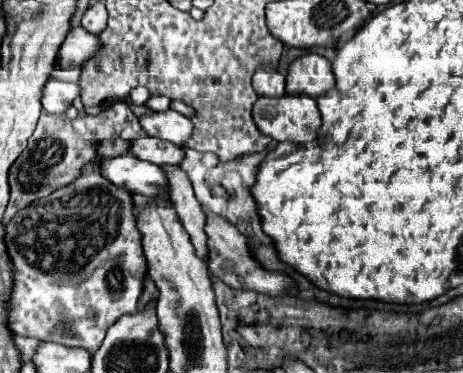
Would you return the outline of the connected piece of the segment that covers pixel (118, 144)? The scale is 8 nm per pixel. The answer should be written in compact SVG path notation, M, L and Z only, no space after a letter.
M106 139L98 145L96 157L118 157L120 153L130 153L130 141L124 139Z

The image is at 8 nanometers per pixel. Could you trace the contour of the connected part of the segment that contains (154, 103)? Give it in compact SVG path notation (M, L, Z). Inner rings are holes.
M150 95L150 99L144 103L144 107L152 109L152 111L166 111L166 109L170 109L170 99L162 97L162 95Z

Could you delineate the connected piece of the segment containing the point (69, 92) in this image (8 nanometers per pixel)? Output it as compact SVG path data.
M50 79L50 81L44 85L40 103L42 103L42 107L44 107L48 113L62 115L62 113L72 105L72 99L74 99L76 95L80 95L80 85Z

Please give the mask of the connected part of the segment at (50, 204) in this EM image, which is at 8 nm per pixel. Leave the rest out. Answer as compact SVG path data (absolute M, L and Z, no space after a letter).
M94 161L94 165L88 165L82 177L72 185L58 189L26 209L20 209L6 223L4 243L12 261L14 277L14 287L6 303L6 325L14 335L52 341L66 347L80 347L92 355L104 341L106 331L122 315L136 313L146 275L146 261L132 209L134 205L130 193L100 177L98 161Z

